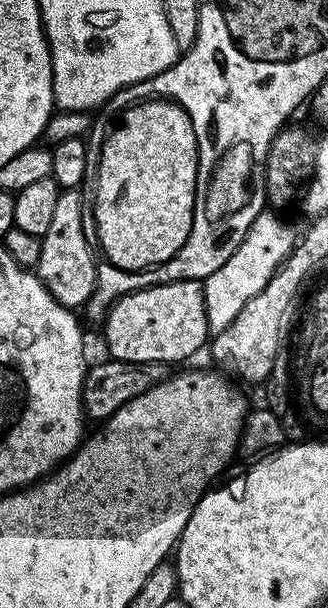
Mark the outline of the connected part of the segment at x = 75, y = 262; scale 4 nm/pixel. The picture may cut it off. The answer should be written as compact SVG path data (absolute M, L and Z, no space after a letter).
M80 189L62 190L55 203L55 212L47 232L41 235L41 252L35 273L41 283L59 300L59 304L70 308L84 307L93 294L97 283L97 262L94 251L89 248L83 232L83 204Z

